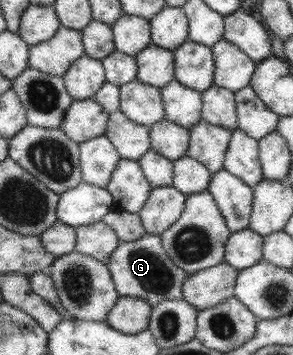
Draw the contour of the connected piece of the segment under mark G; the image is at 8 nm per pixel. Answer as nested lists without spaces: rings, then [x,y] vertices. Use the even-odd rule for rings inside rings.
[[[147,234],[135,241],[121,241],[107,265],[114,275],[114,283],[121,296],[145,299],[153,307],[163,301],[184,300],[183,289],[189,273],[171,259],[160,235]]]

